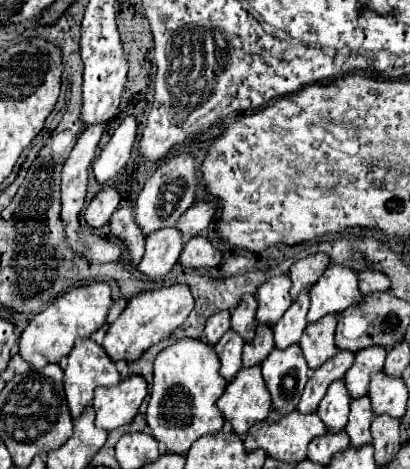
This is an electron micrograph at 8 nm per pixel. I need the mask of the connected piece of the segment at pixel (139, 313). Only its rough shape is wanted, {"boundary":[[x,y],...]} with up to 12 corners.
{"boundary":[[186,283],[142,291],[110,323],[102,347],[136,361],[180,327]]}

